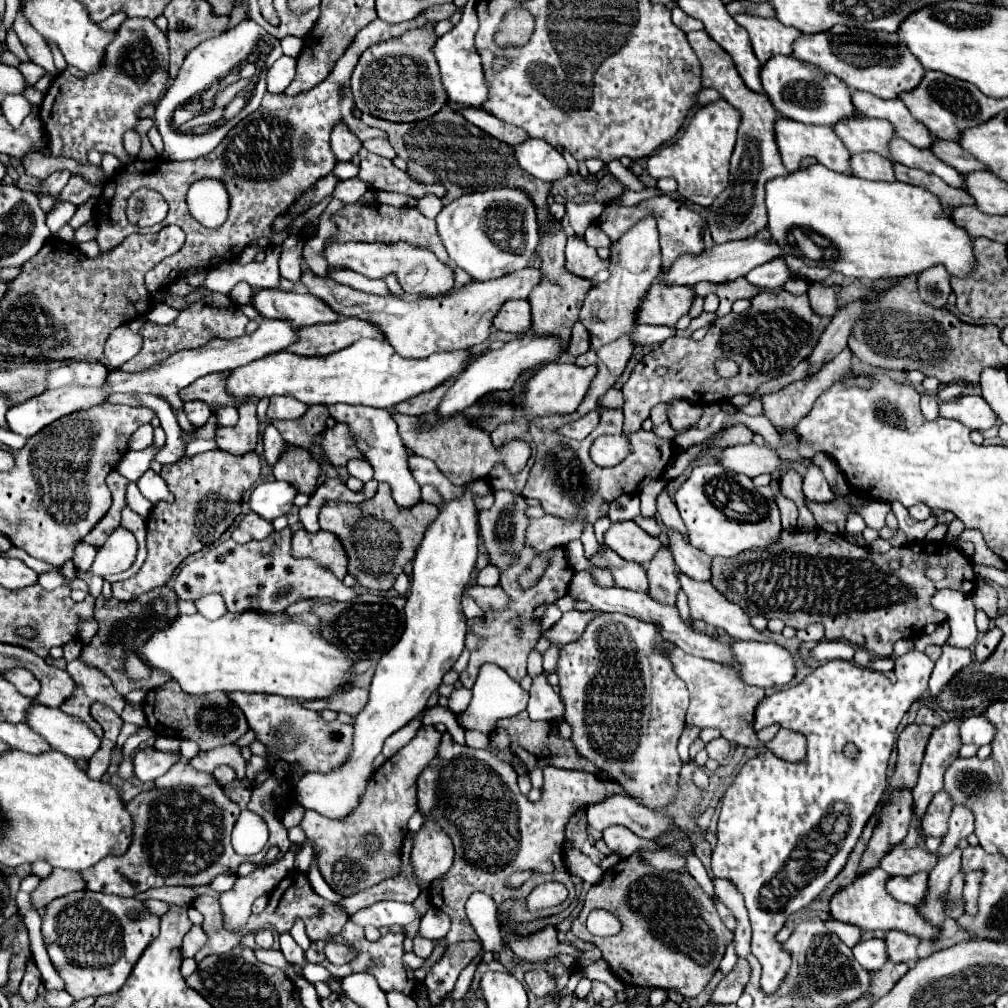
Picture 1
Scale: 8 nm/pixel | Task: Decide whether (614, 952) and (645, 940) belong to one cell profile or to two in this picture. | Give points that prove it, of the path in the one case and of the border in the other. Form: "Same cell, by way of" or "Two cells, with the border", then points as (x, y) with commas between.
Same cell, by way of (631, 950)

